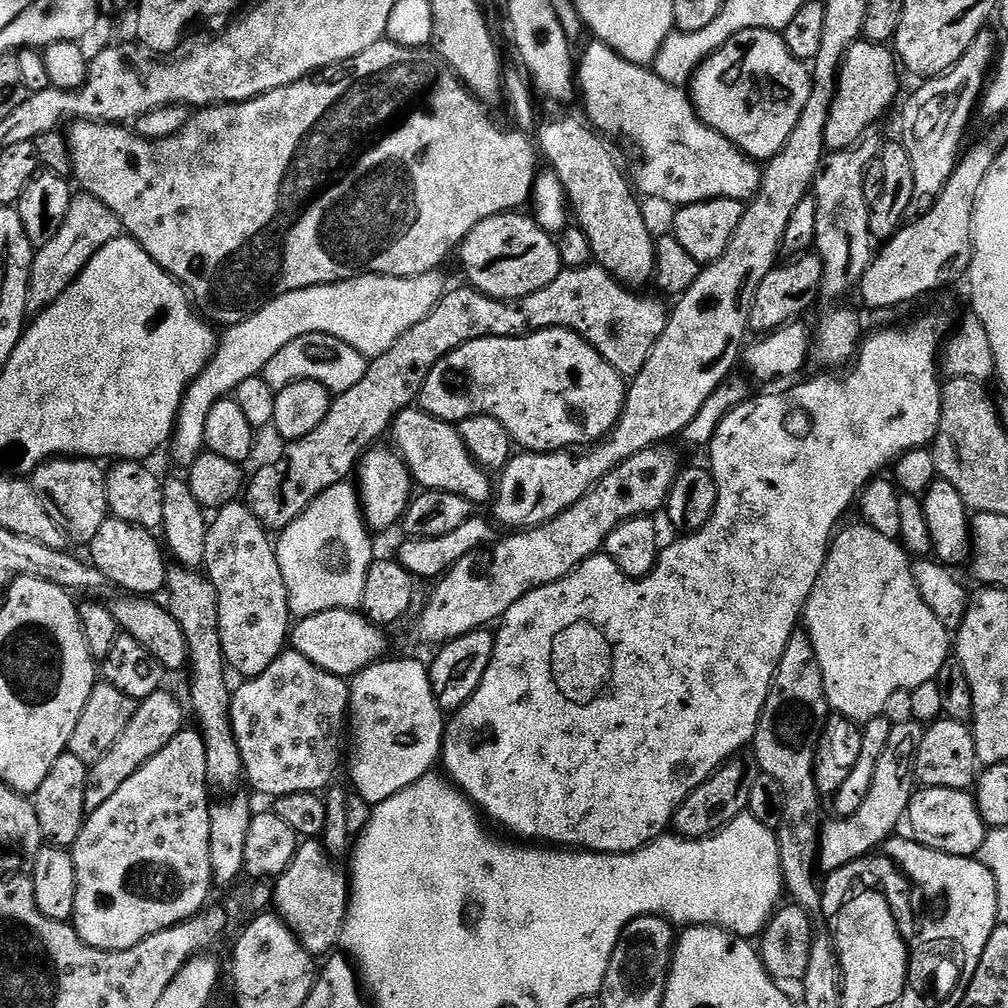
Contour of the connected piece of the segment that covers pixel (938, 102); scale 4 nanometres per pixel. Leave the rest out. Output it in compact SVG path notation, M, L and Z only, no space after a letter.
M988 30L980 32L978 38L970 42L970 50L962 54L950 72L923 81L919 85L921 88L909 98L908 105L904 108L900 132L904 135L901 137L906 146L906 154L910 154L910 167L914 169L914 198L910 198L908 207L909 221L930 214L934 202L938 202L938 194L946 190L950 174L954 174L960 163L962 149L965 147L964 135L972 124L972 115L977 115L980 98L998 55L998 43L990 33Z

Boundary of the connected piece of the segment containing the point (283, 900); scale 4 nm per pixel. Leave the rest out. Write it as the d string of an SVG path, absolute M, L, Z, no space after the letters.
M316 838L301 843L290 866L274 880L274 912L296 935L298 942L314 958L324 958L337 951L348 917L350 880L339 872L337 861Z

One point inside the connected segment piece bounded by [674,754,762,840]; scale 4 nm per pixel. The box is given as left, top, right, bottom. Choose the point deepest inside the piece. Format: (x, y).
(725, 796)

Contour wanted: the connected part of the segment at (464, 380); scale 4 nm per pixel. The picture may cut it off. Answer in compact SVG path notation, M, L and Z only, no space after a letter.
M547 328L531 332L529 336L487 336L466 342L466 346L446 354L446 358L439 360L428 372L418 404L431 416L449 422L459 422L471 416L496 416L521 449L562 452L592 446L603 440L620 420L625 395L625 377L602 359L577 332Z

